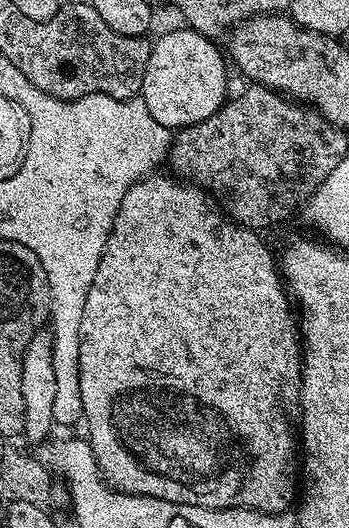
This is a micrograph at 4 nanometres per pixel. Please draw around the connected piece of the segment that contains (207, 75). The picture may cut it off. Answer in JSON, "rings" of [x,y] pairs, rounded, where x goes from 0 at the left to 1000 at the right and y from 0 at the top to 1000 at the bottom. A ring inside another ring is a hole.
{"rings":[[[519,55],[487,57],[438,74],[401,180],[424,212],[436,212],[436,227],[447,227],[447,235],[470,235],[490,250],[596,227],[596,220],[616,216],[653,191],[650,112],[642,102],[636,112],[628,81],[590,72],[567,57]]]}

